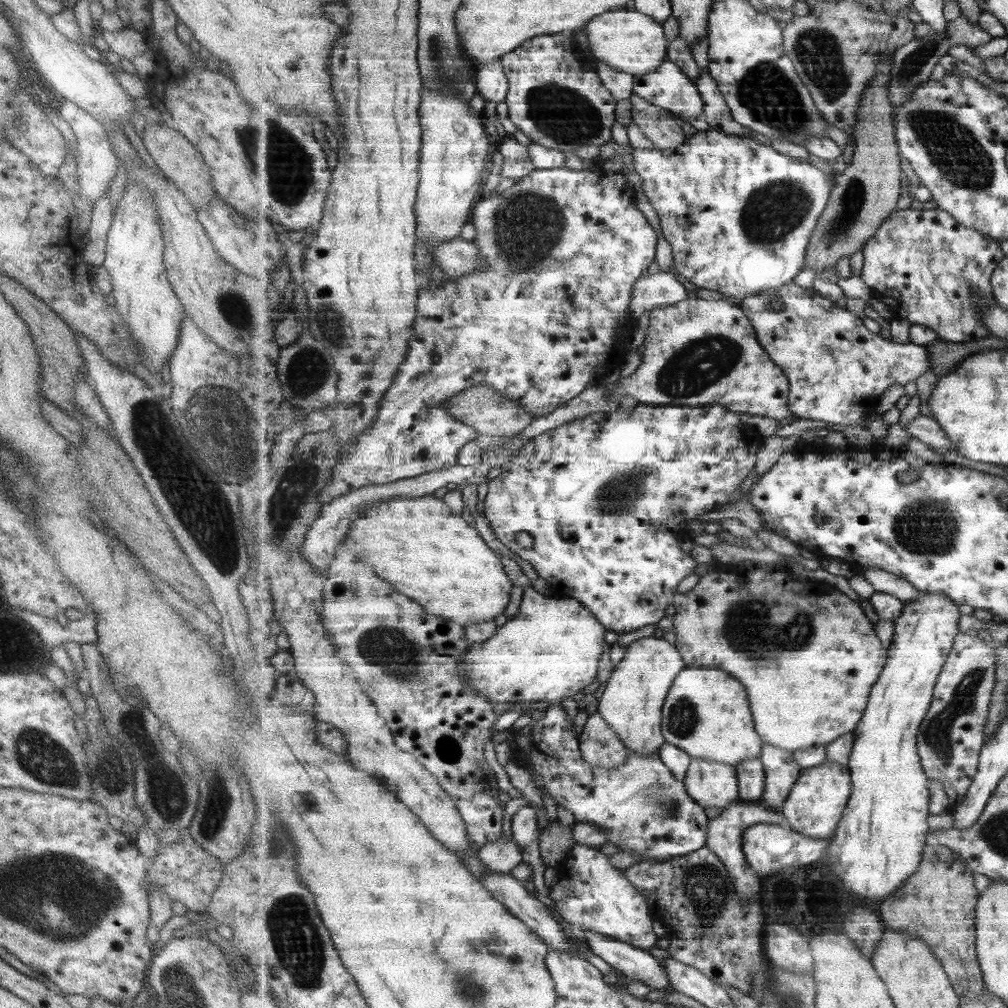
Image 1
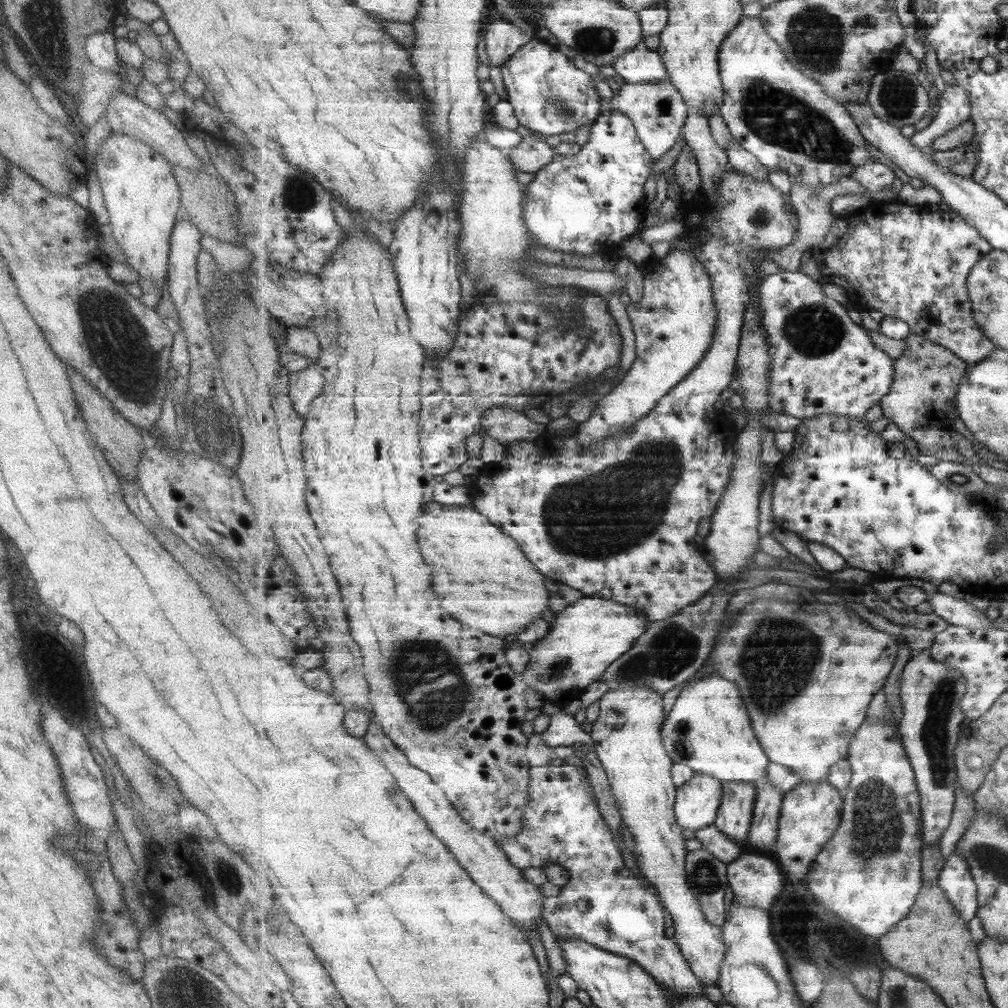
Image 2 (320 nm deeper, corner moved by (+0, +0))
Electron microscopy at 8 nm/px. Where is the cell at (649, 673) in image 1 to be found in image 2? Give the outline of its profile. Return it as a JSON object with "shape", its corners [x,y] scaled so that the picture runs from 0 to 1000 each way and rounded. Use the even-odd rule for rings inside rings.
{"shape":[[[626,681],[603,685],[592,695],[595,697],[595,711],[586,726],[590,747],[613,795],[619,819],[628,826],[630,855],[667,909],[668,932],[675,938],[688,964],[697,976],[713,978],[722,937],[718,921],[700,910],[683,873],[683,833],[678,829],[678,820],[673,816],[670,806],[673,789],[673,780],[667,769],[670,756],[657,733],[660,717],[657,688],[644,682]]]}

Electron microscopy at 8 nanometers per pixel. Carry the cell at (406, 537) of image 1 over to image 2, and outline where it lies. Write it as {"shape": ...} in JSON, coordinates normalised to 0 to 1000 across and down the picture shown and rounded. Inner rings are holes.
{"shape":[[[427,498],[418,514],[418,544],[422,544],[422,556],[426,556],[434,567],[434,587],[438,587],[441,603],[467,623],[496,633],[505,629],[513,631],[545,603],[547,582],[540,569],[517,546],[513,536],[503,532],[503,528],[489,520],[484,512],[473,508],[469,500],[455,502]]]}

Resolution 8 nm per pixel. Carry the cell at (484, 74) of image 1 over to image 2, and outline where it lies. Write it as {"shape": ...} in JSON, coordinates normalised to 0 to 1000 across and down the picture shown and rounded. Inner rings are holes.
{"shape":[[[488,11],[486,23],[480,30],[480,38],[485,53],[485,64],[498,67],[518,46],[533,36],[533,29],[529,27],[529,32],[520,33],[506,21],[500,21],[495,12]]]}

